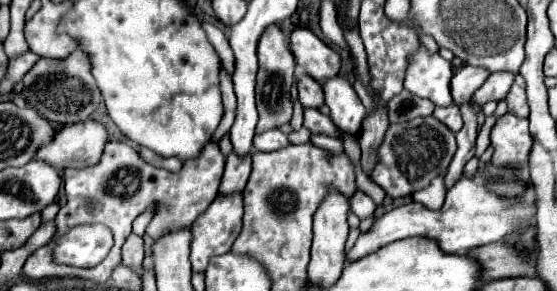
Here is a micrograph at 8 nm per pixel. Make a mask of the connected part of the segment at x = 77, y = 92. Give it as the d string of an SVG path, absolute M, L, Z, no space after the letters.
M83 49L73 51L65 59L39 59L33 69L23 77L25 89L21 95L33 105L33 109L41 117L51 123L71 125L87 121L101 101L101 91L95 85L91 69L91 59Z

